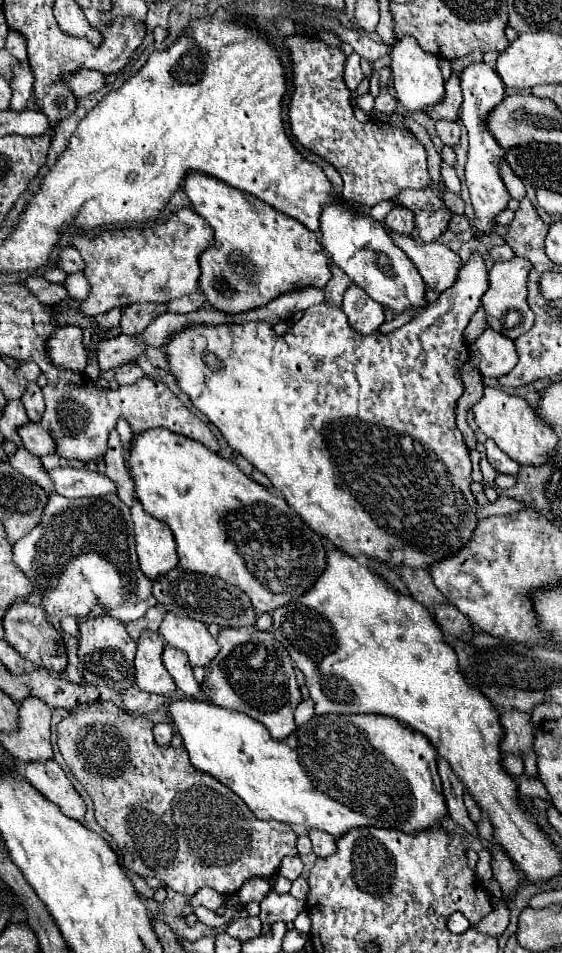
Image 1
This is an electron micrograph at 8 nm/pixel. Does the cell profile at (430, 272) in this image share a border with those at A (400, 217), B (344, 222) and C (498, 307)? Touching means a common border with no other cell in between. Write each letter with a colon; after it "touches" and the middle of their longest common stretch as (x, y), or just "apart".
A: touches (395, 231)
B: touches (406, 255)
C: apart

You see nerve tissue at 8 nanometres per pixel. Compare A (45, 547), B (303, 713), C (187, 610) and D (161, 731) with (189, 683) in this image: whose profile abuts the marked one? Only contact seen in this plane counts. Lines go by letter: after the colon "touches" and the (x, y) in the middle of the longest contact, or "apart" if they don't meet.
A: apart
B: apart
C: apart
D: apart

